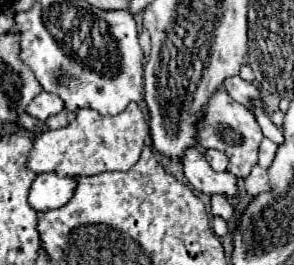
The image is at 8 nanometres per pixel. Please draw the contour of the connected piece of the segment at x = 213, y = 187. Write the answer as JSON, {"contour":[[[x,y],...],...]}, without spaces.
{"contour":[[[187,147],[181,157],[181,163],[183,163],[187,181],[197,191],[207,193],[207,195],[215,195],[215,193],[229,195],[229,197],[237,195],[237,179],[231,173],[215,173],[207,165],[207,161],[199,149]]]}

